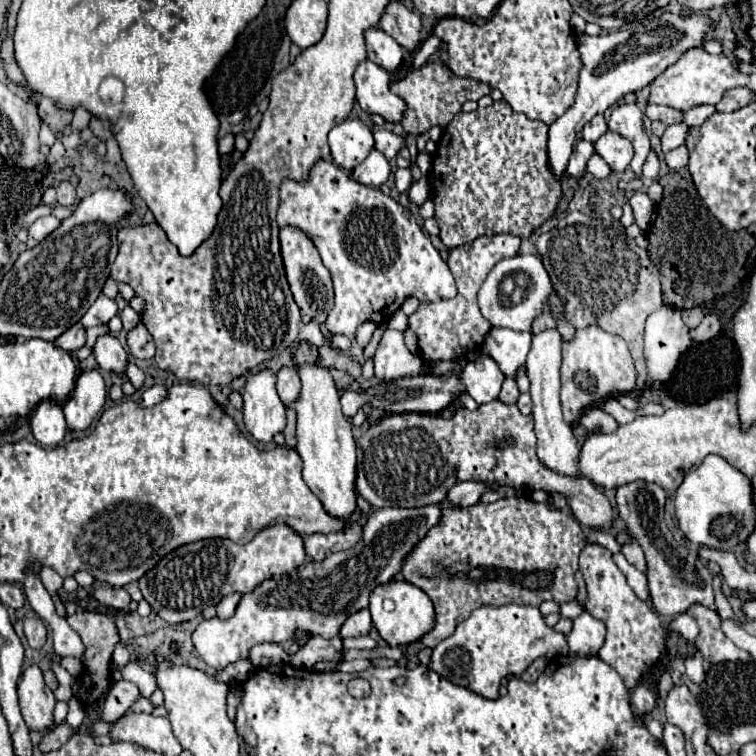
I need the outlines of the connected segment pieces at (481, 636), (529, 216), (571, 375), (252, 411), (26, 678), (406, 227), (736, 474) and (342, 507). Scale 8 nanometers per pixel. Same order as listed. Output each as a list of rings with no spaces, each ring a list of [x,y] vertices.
[[[501,605],[501,607],[479,607],[469,619],[459,623],[455,633],[439,643],[431,655],[431,669],[447,681],[467,687],[469,691],[497,699],[501,681],[511,675],[521,675],[537,657],[567,655],[567,641],[545,625],[543,615],[531,605]]]
[[[505,99],[491,107],[479,107],[473,113],[459,113],[445,127],[433,153],[433,167],[427,175],[431,199],[435,203],[435,219],[441,229],[441,241],[453,249],[475,241],[483,235],[511,233],[521,239],[539,229],[555,211],[561,199],[561,185],[547,165],[547,131],[543,121],[531,121],[523,113],[515,113]]]
[[[589,325],[585,329],[575,329],[571,341],[563,341],[563,363],[561,363],[561,407],[565,423],[573,425],[581,413],[597,405],[599,401],[629,393],[635,387],[637,371],[629,353],[627,343],[613,333],[603,331],[599,325]]]
[[[259,371],[251,375],[243,393],[245,429],[261,443],[271,443],[285,429],[285,405],[275,391],[275,373]]]
[[[29,665],[23,671],[21,683],[19,683],[19,703],[21,703],[21,713],[27,727],[45,731],[53,725],[55,697],[53,697],[53,691],[45,685],[43,673],[37,665]]]
[[[327,161],[315,163],[307,183],[295,183],[291,179],[283,181],[277,223],[279,227],[289,225],[301,229],[313,241],[325,267],[331,271],[337,295],[335,295],[335,307],[329,313],[325,325],[329,333],[343,333],[349,339],[355,339],[355,329],[363,321],[387,323],[409,295],[415,295],[419,301],[439,301],[439,299],[451,299],[457,293],[455,279],[447,263],[431,245],[431,239],[423,235],[415,217],[395,199],[385,195],[381,189],[355,183],[335,163],[327,163]]]
[[[707,455],[705,461],[689,471],[675,493],[675,513],[679,529],[691,543],[729,551],[745,543],[755,527],[755,503],[751,503],[751,483],[741,471],[731,467],[719,455]]]
[[[301,341],[295,351],[295,363],[301,377],[301,393],[295,401],[297,409],[297,453],[303,459],[303,479],[319,497],[325,511],[339,519],[349,519],[357,509],[357,447],[351,433],[351,423],[339,407],[339,393],[325,367],[315,359],[311,343]]]

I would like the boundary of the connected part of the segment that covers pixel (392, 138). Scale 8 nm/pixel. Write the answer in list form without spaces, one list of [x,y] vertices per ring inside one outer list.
[[[377,129],[373,133],[373,137],[375,137],[375,149],[379,153],[383,153],[389,161],[395,159],[395,155],[401,147],[405,147],[405,137],[397,135],[397,133],[391,133],[389,129]]]

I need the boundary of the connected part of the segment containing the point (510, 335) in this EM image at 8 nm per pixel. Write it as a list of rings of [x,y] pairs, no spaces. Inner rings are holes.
[[[491,327],[485,335],[483,351],[495,359],[507,377],[515,377],[519,365],[526,363],[531,346],[531,333],[507,327]]]

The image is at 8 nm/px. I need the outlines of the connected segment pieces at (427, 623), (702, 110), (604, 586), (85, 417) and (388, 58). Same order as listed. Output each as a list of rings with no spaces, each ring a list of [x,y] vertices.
[[[389,581],[375,587],[375,591],[371,593],[369,611],[373,617],[375,629],[391,647],[411,645],[435,627],[435,611],[433,611],[431,599],[419,587],[407,581]]]
[[[699,105],[699,107],[693,107],[689,111],[685,111],[685,123],[691,127],[691,129],[699,129],[711,115],[715,113],[715,107],[713,105]]]
[[[587,545],[579,557],[579,569],[589,593],[587,611],[607,627],[605,643],[597,655],[617,669],[617,673],[625,681],[625,687],[631,691],[639,683],[639,679],[661,659],[661,655],[665,655],[665,629],[661,625],[661,619],[645,601],[641,601],[633,593],[633,589],[625,581],[625,575],[615,565],[611,551],[607,551],[605,547]]]
[[[97,369],[81,371],[75,379],[75,389],[63,403],[67,425],[73,431],[83,431],[91,425],[93,417],[103,411],[105,405],[105,381]]]
[[[371,27],[365,29],[365,47],[367,47],[367,57],[373,63],[379,63],[387,71],[395,71],[401,61],[403,61],[403,49],[401,45],[387,35],[381,27]]]

